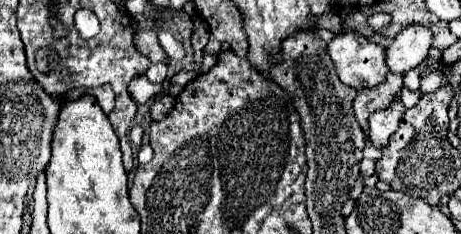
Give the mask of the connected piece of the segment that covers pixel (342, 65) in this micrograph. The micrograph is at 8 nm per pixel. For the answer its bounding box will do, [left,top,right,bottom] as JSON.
[327,32,389,90]

